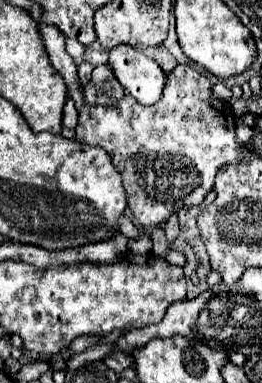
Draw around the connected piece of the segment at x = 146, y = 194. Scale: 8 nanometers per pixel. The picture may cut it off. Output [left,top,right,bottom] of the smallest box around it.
[39,23,245,227]

